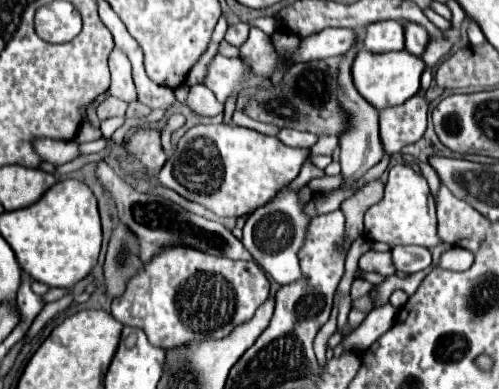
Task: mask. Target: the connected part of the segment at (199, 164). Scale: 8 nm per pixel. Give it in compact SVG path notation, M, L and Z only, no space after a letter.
M198 124L178 140L174 154L166 160L162 170L158 172L158 180L162 186L178 192L190 202L198 202L212 210L220 218L228 216L246 216L256 208L264 206L270 198L276 196L278 190L288 186L300 172L304 160L308 158L310 150L306 148L292 148L282 144L276 136L264 136L256 130L242 128L242 126L228 126L228 124Z

